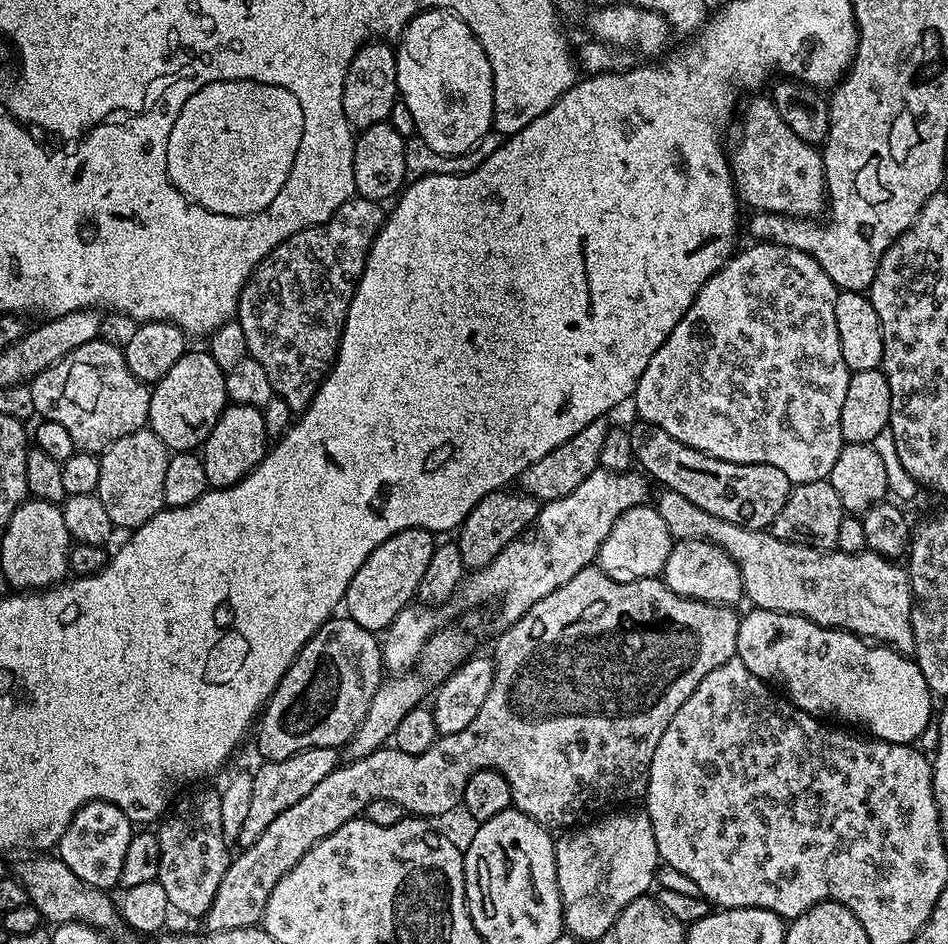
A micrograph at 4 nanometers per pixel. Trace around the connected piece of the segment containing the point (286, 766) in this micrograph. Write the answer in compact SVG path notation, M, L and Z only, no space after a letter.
M307 748L290 758L261 763L259 765L261 768L255 769L252 778L254 791L246 822L242 822L239 847L248 848L254 842L258 842L258 834L262 834L262 830L266 830L266 826L270 826L270 822L274 822L274 818L282 814L282 810L306 798L306 794L310 794L310 790L314 790L314 786L318 786L318 782L322 782L326 774L337 768L342 760L340 756L341 753L334 748Z

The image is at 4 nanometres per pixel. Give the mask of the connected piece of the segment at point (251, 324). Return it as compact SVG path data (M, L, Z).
M364 197L348 199L326 223L304 228L286 238L254 269L242 290L238 319L246 333L248 354L266 369L273 393L280 396L294 414L303 413L320 389L320 383L332 371L356 281L364 269L372 239L384 224L386 212L382 208L379 201Z

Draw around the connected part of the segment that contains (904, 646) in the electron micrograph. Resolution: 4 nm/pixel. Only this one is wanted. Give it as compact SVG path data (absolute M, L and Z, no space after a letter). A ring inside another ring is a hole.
M661 491L660 501L654 507L660 511L670 534L676 540L709 540L728 551L728 557L738 566L744 583L744 595L758 608L772 608L776 612L789 612L804 616L823 628L839 628L853 636L867 638L872 642L894 648L898 652L912 654L916 651L916 639L912 629L912 582L908 579L907 567L900 568L895 559L879 556L867 550L858 554L846 554L839 550L809 548L806 544L792 544L779 540L768 530L753 530L714 518L706 514L694 502L682 498L677 492Z

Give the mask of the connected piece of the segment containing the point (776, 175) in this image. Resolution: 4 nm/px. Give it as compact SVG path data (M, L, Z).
M767 95L756 96L745 106L740 137L730 148L730 163L739 199L752 210L777 212L781 218L816 218L819 212L821 215L825 211L828 187L821 149L802 142L802 138L786 126Z

